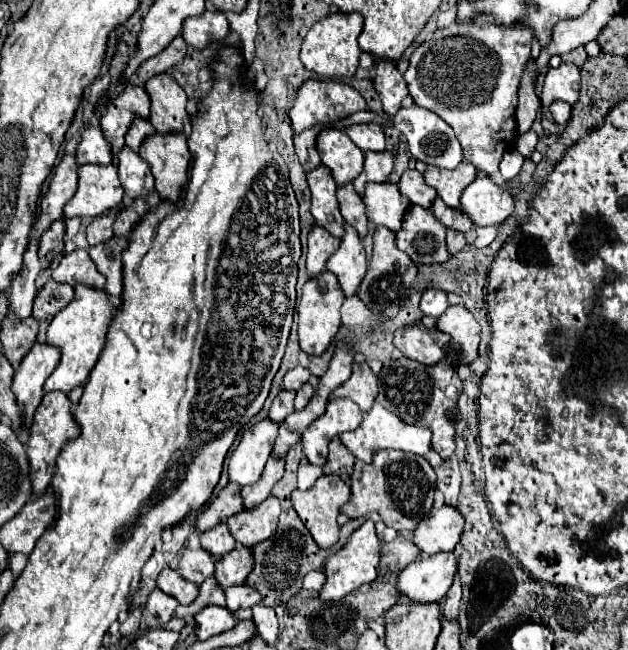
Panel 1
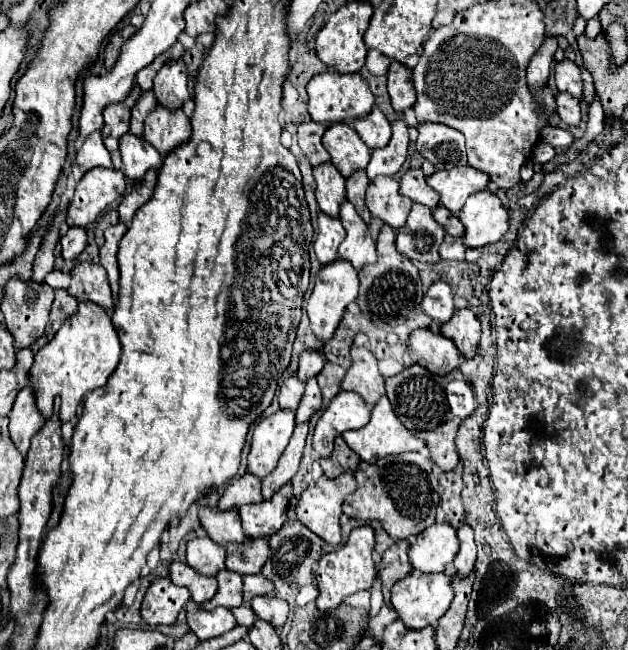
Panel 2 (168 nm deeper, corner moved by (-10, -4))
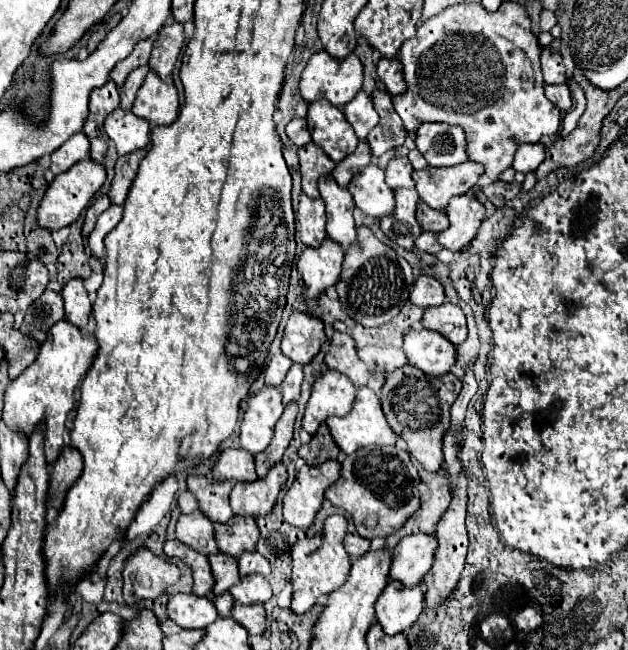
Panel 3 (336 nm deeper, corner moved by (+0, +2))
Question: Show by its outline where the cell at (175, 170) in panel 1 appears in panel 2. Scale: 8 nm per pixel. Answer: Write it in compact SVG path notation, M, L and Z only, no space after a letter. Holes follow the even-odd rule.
M157 105L151 115L147 115L143 137L161 155L167 155L167 151L175 149L177 145L185 143L187 137L191 137L191 123L181 109L167 111L167 107Z

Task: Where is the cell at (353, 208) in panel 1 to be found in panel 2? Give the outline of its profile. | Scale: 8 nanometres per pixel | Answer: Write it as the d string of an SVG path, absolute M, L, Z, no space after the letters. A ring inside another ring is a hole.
M355 171L355 175L351 175L347 179L347 199L355 205L357 213L365 221L371 219L371 213L365 207L365 191L367 191L367 185L369 185L369 179L367 179L367 173L365 171Z

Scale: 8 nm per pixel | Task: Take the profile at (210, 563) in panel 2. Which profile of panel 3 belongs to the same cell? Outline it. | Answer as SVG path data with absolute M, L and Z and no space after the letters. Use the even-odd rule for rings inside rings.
M201 511L179 517L177 541L181 541L183 545L187 545L193 551L207 555L207 557L219 551L215 537L213 537L213 523Z

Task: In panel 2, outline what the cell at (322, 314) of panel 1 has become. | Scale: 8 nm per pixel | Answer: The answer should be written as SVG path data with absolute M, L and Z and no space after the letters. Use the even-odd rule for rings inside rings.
M337 259L319 269L311 297L307 301L307 315L309 315L311 329L317 335L317 339L329 341L333 337L333 333L345 313L345 307L357 299L357 291L359 291L359 279L357 279L357 271L351 267L351 263Z

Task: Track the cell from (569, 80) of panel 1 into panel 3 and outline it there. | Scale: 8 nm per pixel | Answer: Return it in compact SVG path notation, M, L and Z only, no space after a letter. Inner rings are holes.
M545 47L541 53L541 69L543 69L545 83L555 83L555 85L565 83L565 67L559 57L559 51Z

